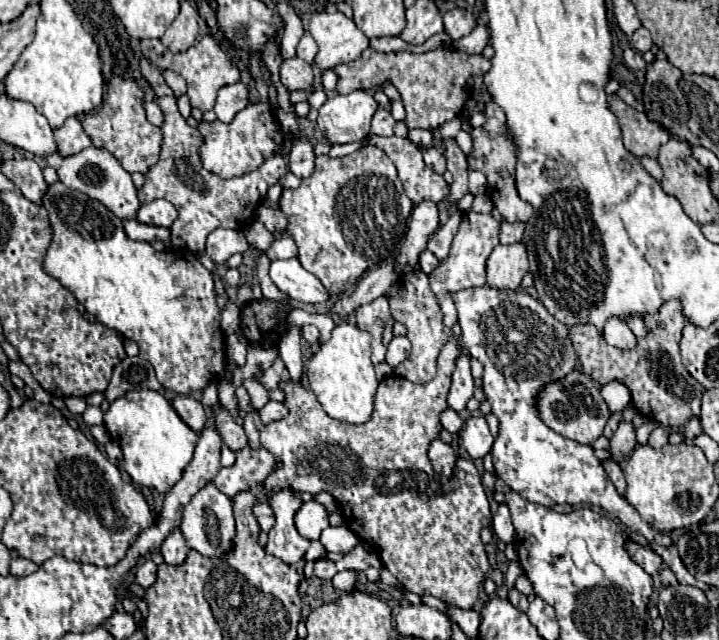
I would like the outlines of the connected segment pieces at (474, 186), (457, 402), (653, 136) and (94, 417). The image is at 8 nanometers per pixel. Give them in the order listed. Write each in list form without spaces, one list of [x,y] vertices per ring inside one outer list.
[[[475,170],[469,172],[469,192],[471,192],[473,196],[477,196],[477,194],[483,194],[485,188],[487,188],[485,176],[483,176],[481,172],[475,172]]]
[[[461,346],[461,354],[455,360],[455,372],[453,372],[453,378],[451,378],[451,390],[449,390],[449,396],[447,396],[449,406],[455,412],[463,412],[467,402],[469,402],[469,398],[473,396],[473,390],[475,390],[475,384],[473,384],[473,376],[471,376],[471,362],[469,362],[467,350]]]
[[[617,94],[609,96],[609,104],[619,120],[625,148],[633,152],[637,158],[657,158],[659,146],[665,144],[671,136],[657,122],[651,122],[645,114],[627,106]]]
[[[87,406],[85,414],[83,414],[83,420],[85,420],[89,426],[97,426],[97,424],[103,424],[103,412],[101,412],[99,408]]]

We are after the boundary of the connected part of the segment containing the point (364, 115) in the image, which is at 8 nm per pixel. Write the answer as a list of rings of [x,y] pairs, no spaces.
[[[355,90],[347,96],[331,96],[321,108],[317,126],[331,144],[359,142],[367,138],[377,102],[371,94]]]

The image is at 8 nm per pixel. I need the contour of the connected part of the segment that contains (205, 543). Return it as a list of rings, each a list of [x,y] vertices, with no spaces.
[[[213,482],[209,486],[203,486],[191,502],[183,510],[183,522],[181,522],[181,534],[185,538],[185,544],[189,550],[197,550],[201,556],[207,558],[223,558],[233,550],[233,538],[235,538],[235,520],[231,510],[231,498],[225,496]]]

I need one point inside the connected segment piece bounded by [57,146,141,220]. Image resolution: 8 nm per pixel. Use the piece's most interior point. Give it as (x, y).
(95, 172)

